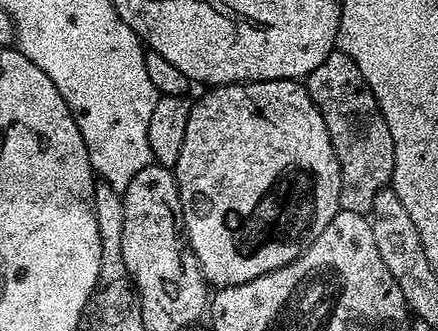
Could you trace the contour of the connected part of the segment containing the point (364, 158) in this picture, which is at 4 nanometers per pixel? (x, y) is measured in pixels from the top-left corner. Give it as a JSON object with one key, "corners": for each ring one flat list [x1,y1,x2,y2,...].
{"corners":[[334,51,323,59,307,78,307,88,317,110,327,123,327,131,331,135,333,150,341,168,341,209,350,209,356,213,368,214,373,208,375,195,379,195,393,180,393,140,387,123,381,117,381,109,377,105,375,95,367,87,363,75,359,75,359,67,347,54]]}

